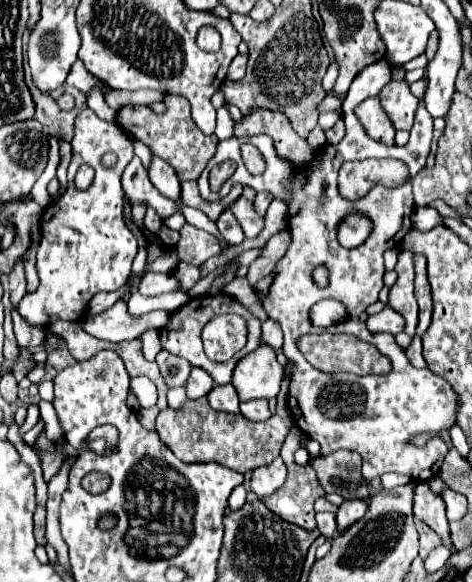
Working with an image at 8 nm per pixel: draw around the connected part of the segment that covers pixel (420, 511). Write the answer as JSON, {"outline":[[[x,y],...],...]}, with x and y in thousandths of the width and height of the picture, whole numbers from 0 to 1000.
{"outline":[[[890,830],[877,844],[877,885],[898,895],[936,926],[936,936],[966,950],[953,930],[953,909],[945,892],[945,868],[932,851],[924,851],[907,830]]]}

